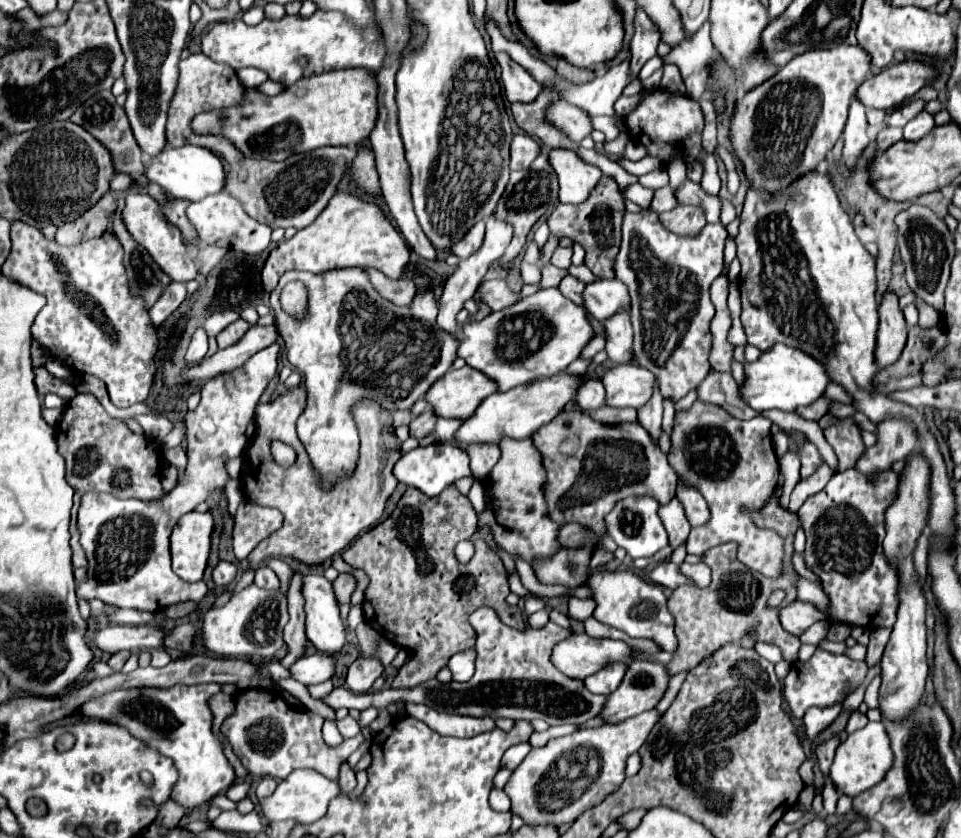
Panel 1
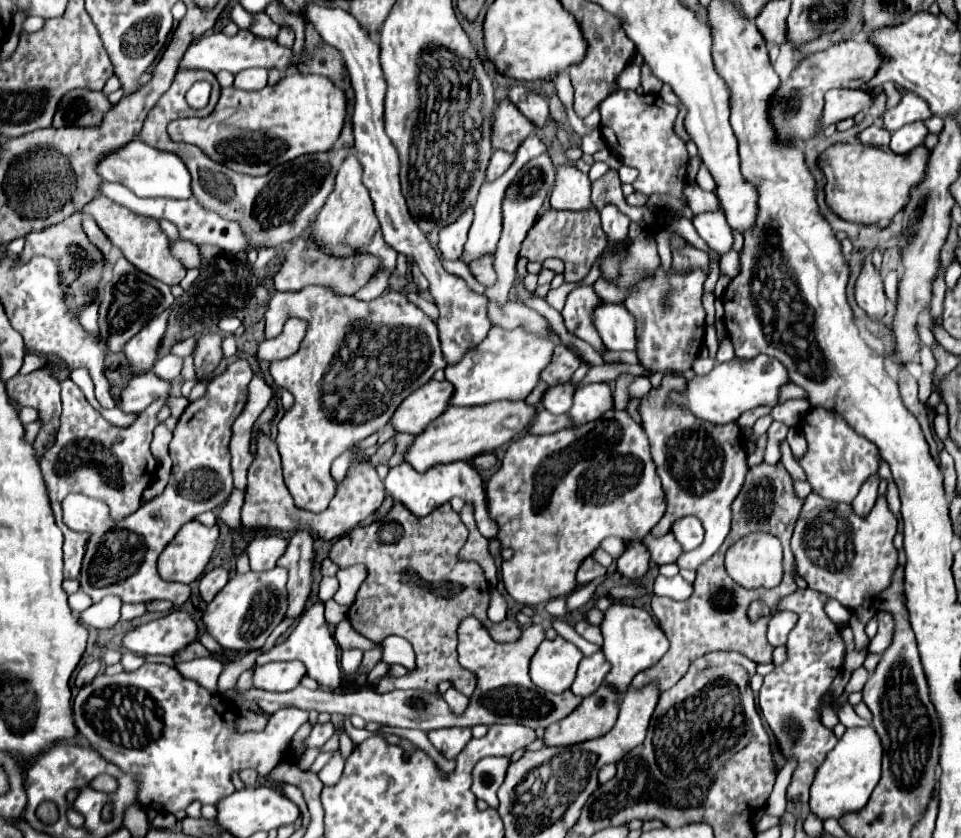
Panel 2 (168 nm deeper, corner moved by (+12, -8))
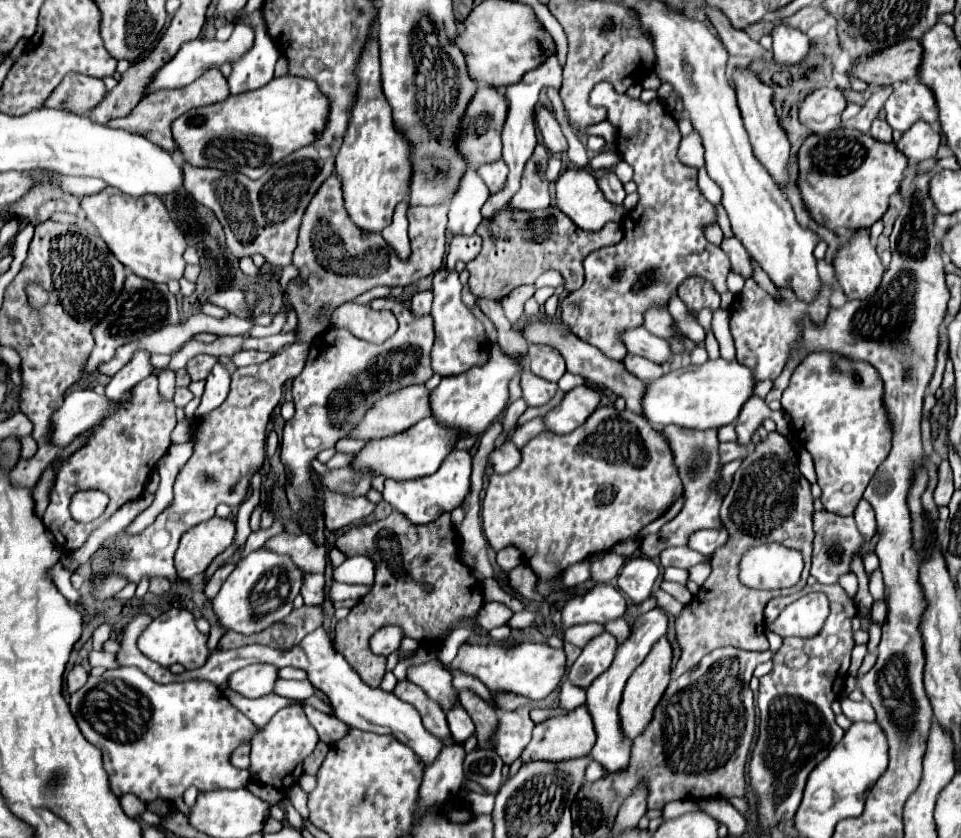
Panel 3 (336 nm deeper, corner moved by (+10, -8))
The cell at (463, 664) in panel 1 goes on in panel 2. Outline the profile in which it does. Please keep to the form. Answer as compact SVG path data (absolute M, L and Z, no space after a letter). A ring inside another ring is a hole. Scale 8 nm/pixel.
M450 686L450 688L444 692L444 700L446 700L448 706L452 708L452 712L456 712L456 714L462 714L464 708L468 706L468 698L462 696L462 692L458 692L454 686Z

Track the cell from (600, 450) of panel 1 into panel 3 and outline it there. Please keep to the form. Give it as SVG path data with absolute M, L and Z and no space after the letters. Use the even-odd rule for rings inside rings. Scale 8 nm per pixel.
M596 408L574 432L564 436L540 432L522 450L522 462L512 472L490 476L482 504L482 528L494 550L506 546L522 550L524 560L542 580L556 578L568 566L638 536L646 524L662 516L682 494L682 482L664 432L630 410Z

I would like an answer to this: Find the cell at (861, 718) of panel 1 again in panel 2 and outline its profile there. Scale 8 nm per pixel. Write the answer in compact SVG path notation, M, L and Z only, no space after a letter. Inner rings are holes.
M846 704L846 706L842 706L842 708L840 708L838 718L840 718L840 722L842 722L846 728L854 728L854 726L868 726L868 722L866 722L866 720L862 720L862 718L858 718L858 716L856 716L856 712L852 710L852 706L850 706L850 704Z

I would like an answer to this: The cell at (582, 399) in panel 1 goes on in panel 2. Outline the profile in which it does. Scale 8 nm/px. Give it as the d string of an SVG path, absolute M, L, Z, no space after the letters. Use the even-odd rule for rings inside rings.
M572 382L552 386L544 392L542 404L552 414L566 414L570 410L572 400L574 400L574 392L576 392L576 386Z

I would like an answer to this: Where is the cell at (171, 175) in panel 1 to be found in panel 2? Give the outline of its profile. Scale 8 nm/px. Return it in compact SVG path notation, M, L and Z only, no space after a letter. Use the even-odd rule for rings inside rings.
M134 140L134 142L126 144L124 148L120 148L118 152L108 154L98 164L98 172L104 180L124 184L140 198L176 198L176 200L180 200L180 198L192 196L192 188L190 188L192 176L190 176L186 164L182 164L182 158L172 152L156 150L148 144L144 144L142 140Z

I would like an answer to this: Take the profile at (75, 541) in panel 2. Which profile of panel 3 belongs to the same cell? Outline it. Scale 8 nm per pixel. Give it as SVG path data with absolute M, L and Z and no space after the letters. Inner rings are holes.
M148 376L140 384L130 390L130 398L126 404L110 418L104 420L104 424L94 432L94 436L86 442L84 448L74 452L56 472L56 482L50 492L50 504L42 516L42 522L46 528L54 534L58 546L64 550L78 550L90 532L98 528L100 522L110 518L120 506L126 502L138 498L146 486L146 480L150 472L154 470L156 462L168 452L170 446L170 432L176 426L176 416L174 416L174 402L162 402L158 394L158 378ZM80 490L102 490L110 502L108 502L108 512L102 514L102 518L96 518L94 522L80 524L72 520L68 506L70 498L80 492Z

